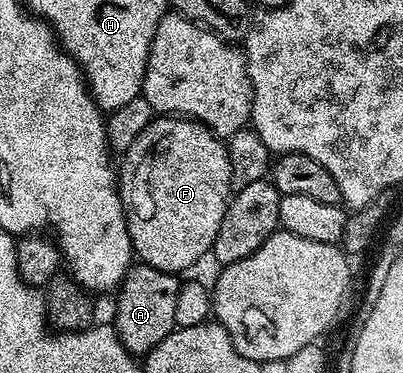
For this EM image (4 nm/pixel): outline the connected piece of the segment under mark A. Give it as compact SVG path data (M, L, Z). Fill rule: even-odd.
M142 263L132 264L115 297L115 334L133 355L146 355L176 329L177 295L181 281L176 274L157 271Z

